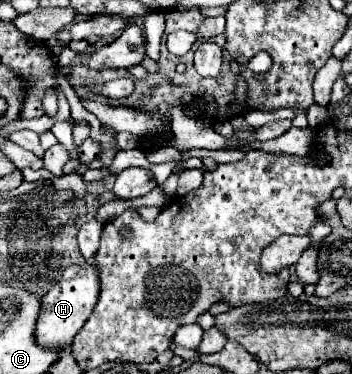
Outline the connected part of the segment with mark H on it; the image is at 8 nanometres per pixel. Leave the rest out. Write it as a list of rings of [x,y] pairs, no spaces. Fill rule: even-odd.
[[[87,262],[85,268],[75,268],[75,266],[67,268],[63,278],[41,300],[41,310],[35,326],[37,344],[53,350],[71,350],[73,336],[85,326],[87,318],[91,316],[93,306],[97,304],[97,296],[99,296],[97,268],[93,268],[91,262]]]

